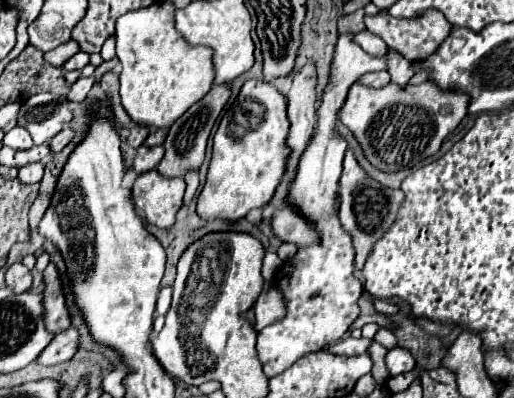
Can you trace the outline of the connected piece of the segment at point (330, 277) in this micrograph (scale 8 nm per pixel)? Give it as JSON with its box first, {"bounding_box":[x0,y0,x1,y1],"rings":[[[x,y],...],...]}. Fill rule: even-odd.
{"bounding_box":[258,35,387,377],"rings":[[[340,35],[336,43],[336,53],[332,61],[332,77],[330,85],[324,93],[324,101],[318,109],[318,125],[316,133],[304,151],[304,157],[300,159],[300,169],[296,173],[296,181],[288,187],[288,197],[294,207],[298,207],[320,231],[322,239],[320,243],[314,243],[312,247],[298,249],[298,253],[284,263],[284,267],[276,275],[278,287],[284,291],[284,299],[288,305],[288,315],[278,321],[276,325],[270,325],[258,333],[258,359],[264,367],[264,373],[268,377],[280,375],[286,371],[292,363],[296,363],[306,353],[320,351],[334,341],[342,339],[342,335],[348,331],[350,323],[358,317],[358,299],[362,293],[360,279],[354,277],[352,261],[354,261],[354,249],[350,243],[348,233],[342,231],[338,215],[336,215],[336,189],[338,179],[342,173],[342,159],[346,151],[346,141],[338,135],[338,111],[342,107],[342,101],[350,89],[350,85],[356,81],[356,77],[368,73],[368,71],[382,71],[386,69],[387,60],[384,57],[368,57],[358,45],[352,43],[352,35]]]}

